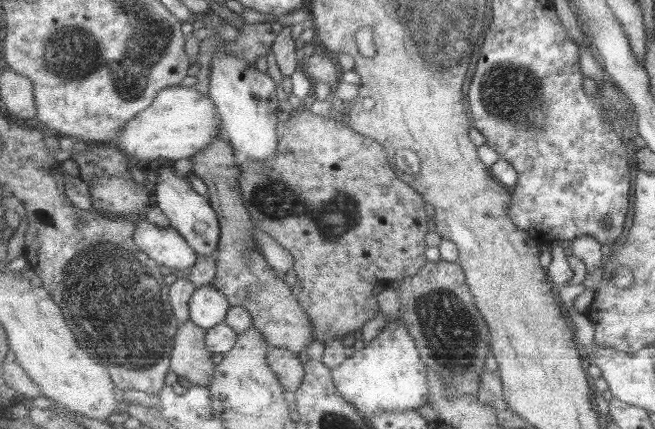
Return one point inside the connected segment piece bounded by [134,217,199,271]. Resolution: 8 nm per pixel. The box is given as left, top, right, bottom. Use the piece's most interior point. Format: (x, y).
(168, 246)

